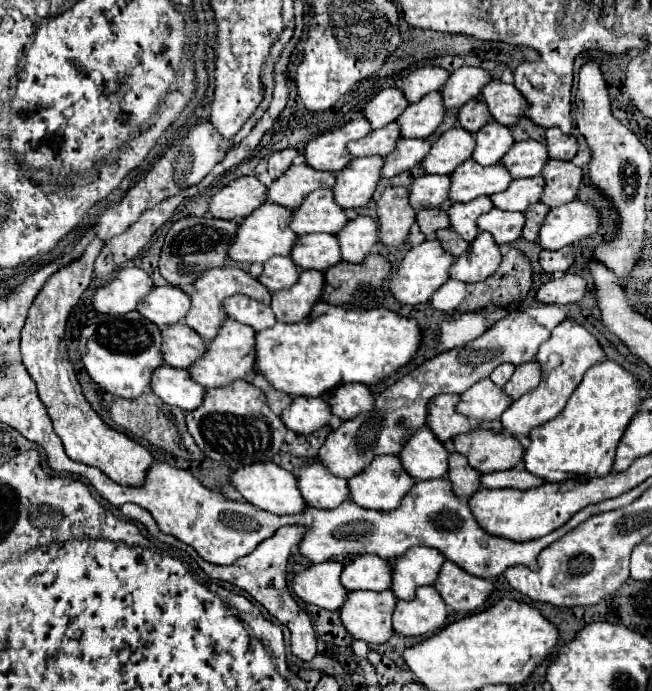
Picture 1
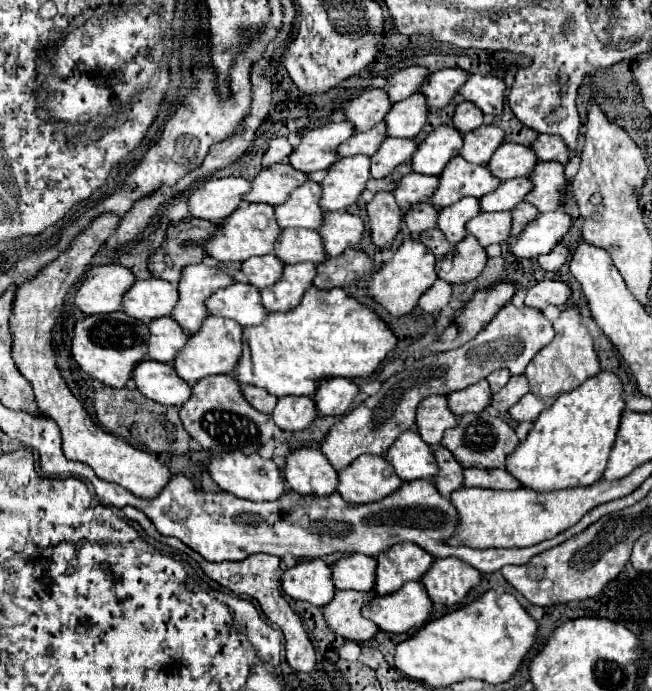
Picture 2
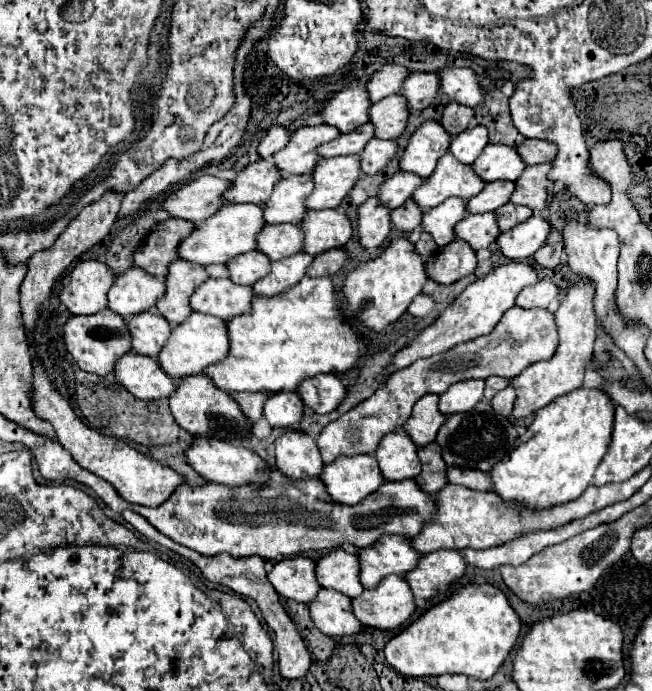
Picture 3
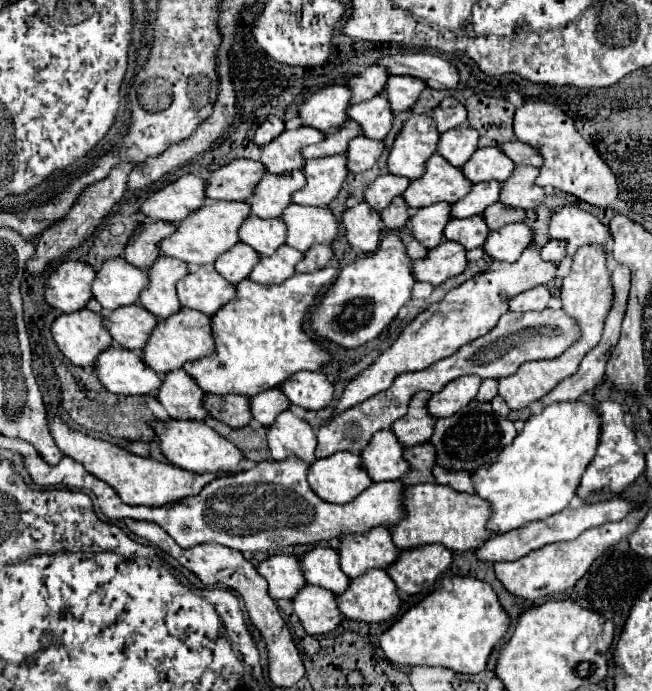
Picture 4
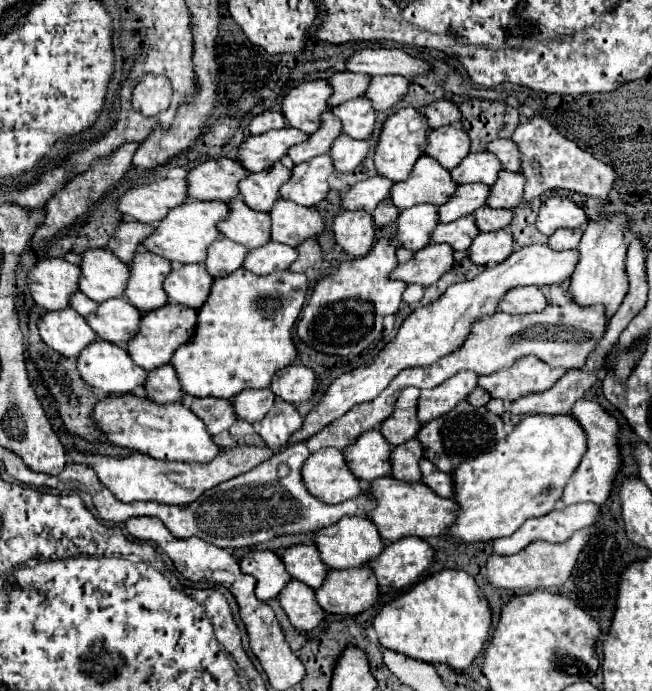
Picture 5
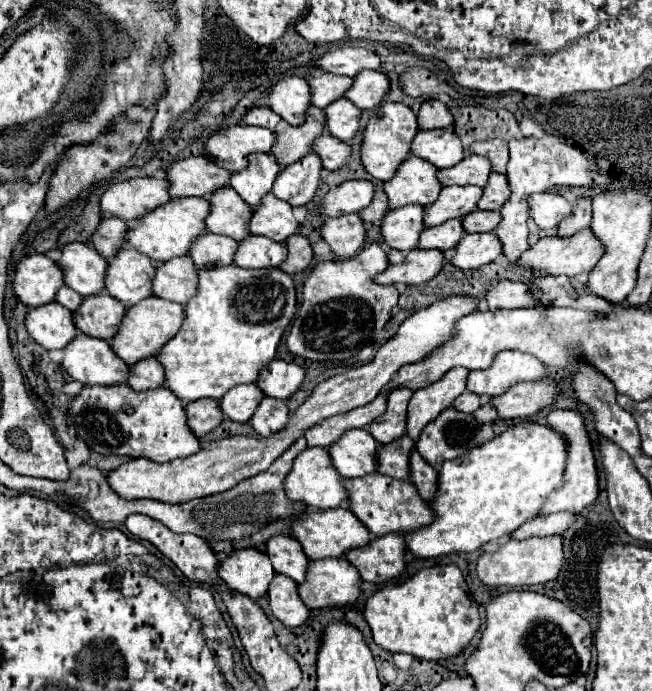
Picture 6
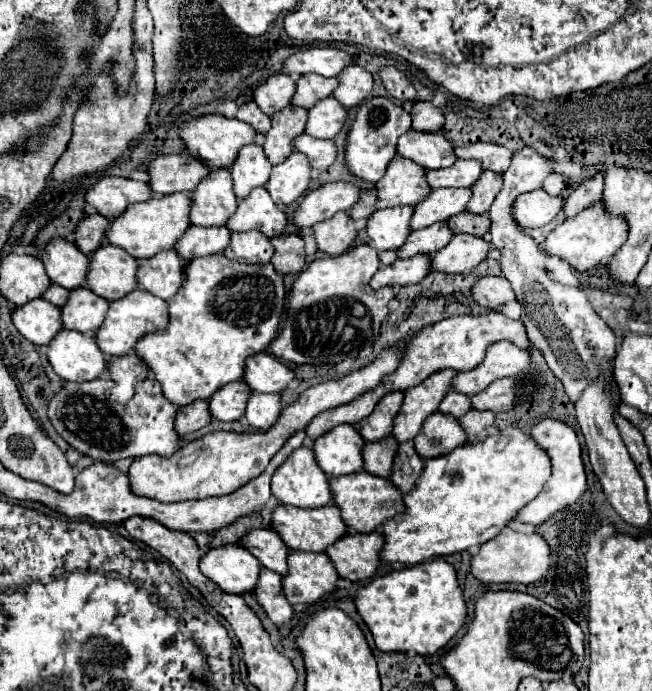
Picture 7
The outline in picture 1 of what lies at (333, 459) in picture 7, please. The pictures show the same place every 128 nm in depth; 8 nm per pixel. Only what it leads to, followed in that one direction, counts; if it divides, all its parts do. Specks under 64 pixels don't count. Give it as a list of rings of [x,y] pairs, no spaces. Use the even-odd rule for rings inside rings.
[[[426,426],[404,444],[398,458],[414,480],[444,478],[448,472],[448,452]]]

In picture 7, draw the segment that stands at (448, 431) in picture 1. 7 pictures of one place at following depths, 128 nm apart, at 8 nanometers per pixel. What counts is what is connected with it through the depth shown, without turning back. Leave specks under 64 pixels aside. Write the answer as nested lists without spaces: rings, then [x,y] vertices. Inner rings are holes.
[[[388,392],[380,400],[380,404],[376,404],[374,412],[362,420],[362,424],[358,426],[358,432],[364,436],[366,442],[378,442],[378,440],[390,436],[392,420],[400,410],[402,400],[404,400],[402,392]]]

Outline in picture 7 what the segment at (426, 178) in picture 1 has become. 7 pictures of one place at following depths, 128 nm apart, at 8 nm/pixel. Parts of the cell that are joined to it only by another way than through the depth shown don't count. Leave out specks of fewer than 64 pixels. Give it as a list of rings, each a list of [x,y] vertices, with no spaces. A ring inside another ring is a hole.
[[[332,182],[322,184],[316,190],[306,192],[302,202],[298,204],[292,222],[298,228],[314,226],[322,220],[328,220],[336,212],[348,212],[352,204],[360,198],[360,188],[352,182]]]

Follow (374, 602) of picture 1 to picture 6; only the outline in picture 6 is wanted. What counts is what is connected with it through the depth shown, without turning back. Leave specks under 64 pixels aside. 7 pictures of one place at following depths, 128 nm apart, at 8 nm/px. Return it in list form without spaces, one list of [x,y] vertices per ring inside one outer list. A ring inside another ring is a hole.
[[[276,574],[266,594],[272,614],[288,628],[302,626],[308,620],[308,608],[300,602],[296,586],[298,584],[294,580],[288,580],[288,576]]]

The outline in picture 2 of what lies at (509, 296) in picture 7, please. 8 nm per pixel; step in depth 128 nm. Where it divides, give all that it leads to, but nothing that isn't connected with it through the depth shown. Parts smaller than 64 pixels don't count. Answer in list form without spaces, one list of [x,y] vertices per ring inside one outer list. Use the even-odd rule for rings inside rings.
[[[542,280],[526,292],[524,304],[532,306],[532,308],[538,308],[538,310],[544,310],[550,304],[564,306],[568,298],[570,298],[568,284],[558,282],[558,280]]]

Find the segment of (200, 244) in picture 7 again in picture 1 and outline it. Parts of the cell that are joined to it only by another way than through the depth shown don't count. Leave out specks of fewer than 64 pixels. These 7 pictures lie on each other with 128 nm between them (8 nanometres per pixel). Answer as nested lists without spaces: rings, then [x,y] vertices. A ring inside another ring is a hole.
[[[272,256],[264,262],[264,270],[258,276],[258,282],[264,284],[270,292],[290,288],[298,280],[298,268],[288,256]]]

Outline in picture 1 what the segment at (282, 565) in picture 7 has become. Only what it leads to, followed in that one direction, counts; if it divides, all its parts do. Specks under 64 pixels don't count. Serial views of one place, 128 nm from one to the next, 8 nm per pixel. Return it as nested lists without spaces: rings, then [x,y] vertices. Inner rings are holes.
[[[356,556],[344,566],[340,582],[346,590],[388,590],[392,584],[392,570],[380,556]]]

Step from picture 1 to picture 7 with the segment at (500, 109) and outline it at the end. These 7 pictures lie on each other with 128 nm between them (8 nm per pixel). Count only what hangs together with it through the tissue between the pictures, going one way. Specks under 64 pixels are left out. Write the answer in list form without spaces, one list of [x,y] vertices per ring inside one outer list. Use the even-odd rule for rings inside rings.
[[[310,48],[288,56],[282,64],[282,74],[320,74],[338,76],[346,66],[354,64],[352,56],[338,48]]]

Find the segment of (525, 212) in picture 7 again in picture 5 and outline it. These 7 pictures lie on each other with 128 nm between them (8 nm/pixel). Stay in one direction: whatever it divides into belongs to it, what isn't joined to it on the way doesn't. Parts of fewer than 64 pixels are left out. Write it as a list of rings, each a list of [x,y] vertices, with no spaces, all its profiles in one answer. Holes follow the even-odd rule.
[[[554,196],[542,202],[536,226],[542,234],[552,236],[558,228],[584,228],[588,224],[588,216],[584,210],[572,202],[570,198]]]

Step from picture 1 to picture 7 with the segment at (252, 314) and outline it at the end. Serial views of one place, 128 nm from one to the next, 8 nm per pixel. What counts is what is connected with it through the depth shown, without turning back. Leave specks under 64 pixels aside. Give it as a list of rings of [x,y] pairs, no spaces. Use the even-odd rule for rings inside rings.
[[[174,250],[158,252],[158,256],[142,260],[136,270],[138,286],[162,300],[170,300],[178,292],[182,278],[184,260]]]

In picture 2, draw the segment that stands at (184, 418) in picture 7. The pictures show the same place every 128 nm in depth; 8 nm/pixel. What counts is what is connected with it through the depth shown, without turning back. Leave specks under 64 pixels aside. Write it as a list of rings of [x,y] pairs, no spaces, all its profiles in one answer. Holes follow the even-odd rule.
[[[244,386],[242,388],[242,394],[244,394],[244,398],[248,400],[248,404],[252,408],[256,408],[256,410],[260,410],[264,414],[272,414],[272,410],[274,410],[274,406],[278,402],[276,396],[268,394],[266,390],[262,390],[258,386]]]

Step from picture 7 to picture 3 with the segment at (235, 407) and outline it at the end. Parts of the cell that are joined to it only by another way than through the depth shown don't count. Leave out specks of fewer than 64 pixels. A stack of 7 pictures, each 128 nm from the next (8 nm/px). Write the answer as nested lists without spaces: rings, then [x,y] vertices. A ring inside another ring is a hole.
[[[276,392],[264,402],[264,418],[272,428],[290,428],[300,422],[304,404],[296,392]]]

